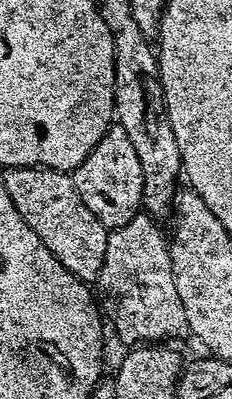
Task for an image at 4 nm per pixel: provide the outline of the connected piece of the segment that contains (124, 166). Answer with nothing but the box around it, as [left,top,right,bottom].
[70,124,143,231]

